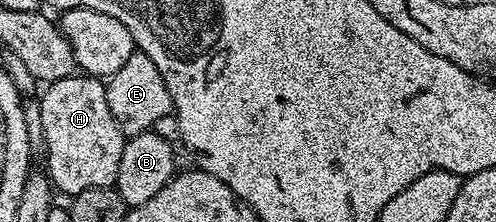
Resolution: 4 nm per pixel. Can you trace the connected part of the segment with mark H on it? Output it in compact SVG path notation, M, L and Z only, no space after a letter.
M74 74L56 80L44 91L40 93L41 132L49 155L47 175L54 189L72 198L83 190L114 187L126 137L107 106L105 84L95 76Z

